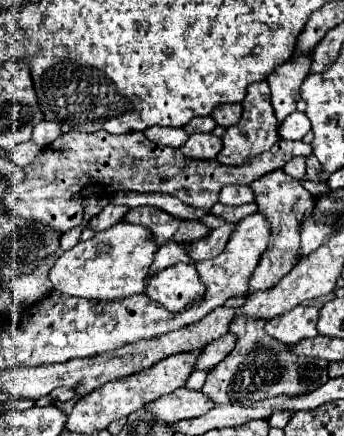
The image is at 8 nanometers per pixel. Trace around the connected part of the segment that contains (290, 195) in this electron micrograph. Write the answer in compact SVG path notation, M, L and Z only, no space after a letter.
M277 169L273 173L263 175L261 179L255 179L253 185L249 185L255 195L255 203L259 205L259 213L269 221L271 225L271 237L265 253L261 255L261 261L257 269L253 271L253 277L249 281L249 293L253 291L265 291L281 281L297 263L297 249L299 249L299 221L303 215L309 215L315 207L315 199L309 191L305 191L299 181L289 177L283 169Z

